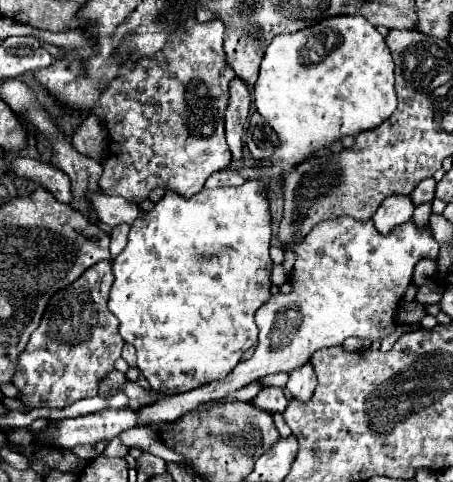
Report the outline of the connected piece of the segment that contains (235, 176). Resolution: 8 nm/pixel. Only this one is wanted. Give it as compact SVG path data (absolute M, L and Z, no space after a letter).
M223 169L223 171L217 171L215 175L211 175L211 179L207 179L205 187L207 189L215 189L215 187L227 187L227 186L241 186L245 182L237 171L229 171L229 169Z

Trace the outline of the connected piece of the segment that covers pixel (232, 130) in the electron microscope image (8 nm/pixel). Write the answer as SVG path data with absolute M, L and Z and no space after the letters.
M235 77L229 85L229 107L225 113L225 133L227 133L227 145L229 151L233 155L233 161L241 161L243 159L243 125L249 117L249 91L245 87L245 83Z

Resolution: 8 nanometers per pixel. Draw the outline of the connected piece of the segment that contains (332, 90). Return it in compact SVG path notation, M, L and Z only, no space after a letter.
M357 15L327 17L297 33L277 35L269 43L261 61L253 99L257 111L267 123L271 123L281 141L269 161L257 161L257 165L263 169L259 179L265 183L265 187L269 187L271 183L279 183L285 171L309 159L313 151L331 145L343 135L357 135L361 131L375 129L393 115L397 107L397 97L393 87L391 51L385 43L385 37L371 23L367 23L367 19Z

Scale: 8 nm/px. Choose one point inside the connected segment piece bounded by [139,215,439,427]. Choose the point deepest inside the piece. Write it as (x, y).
(348, 279)

